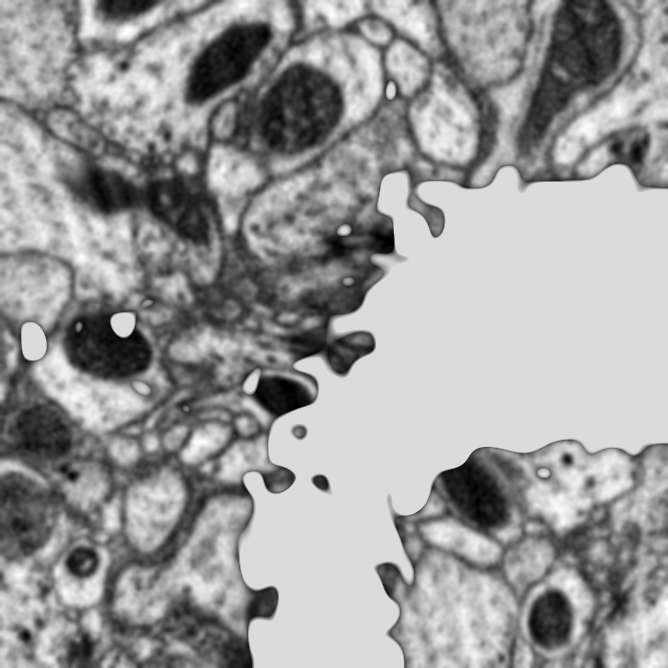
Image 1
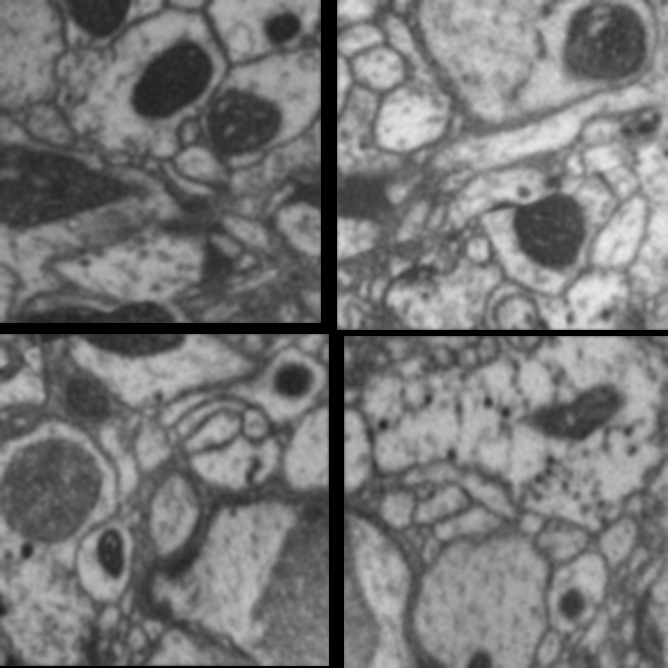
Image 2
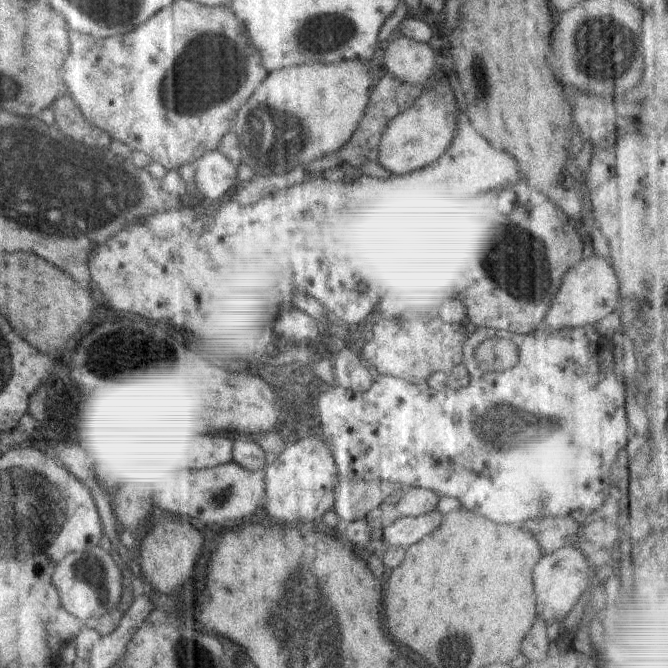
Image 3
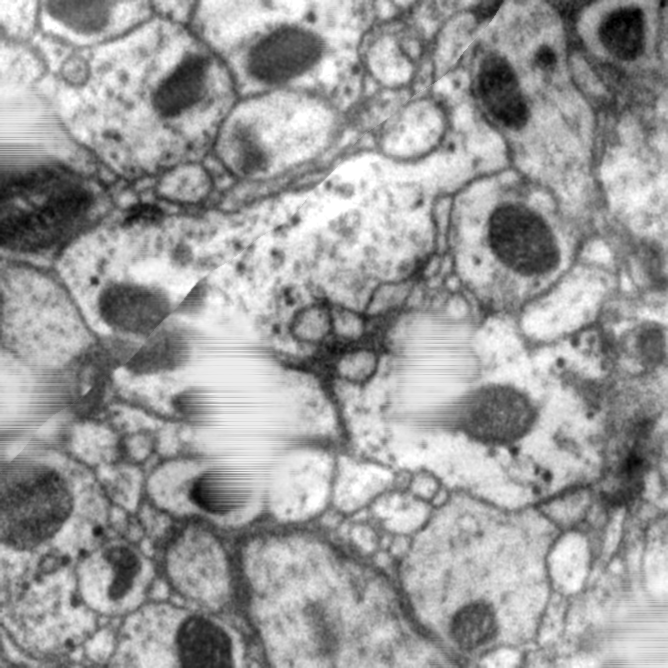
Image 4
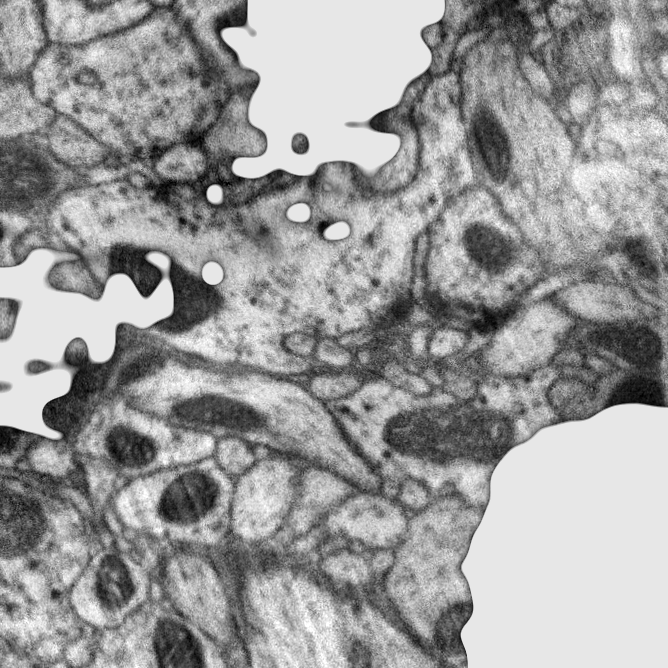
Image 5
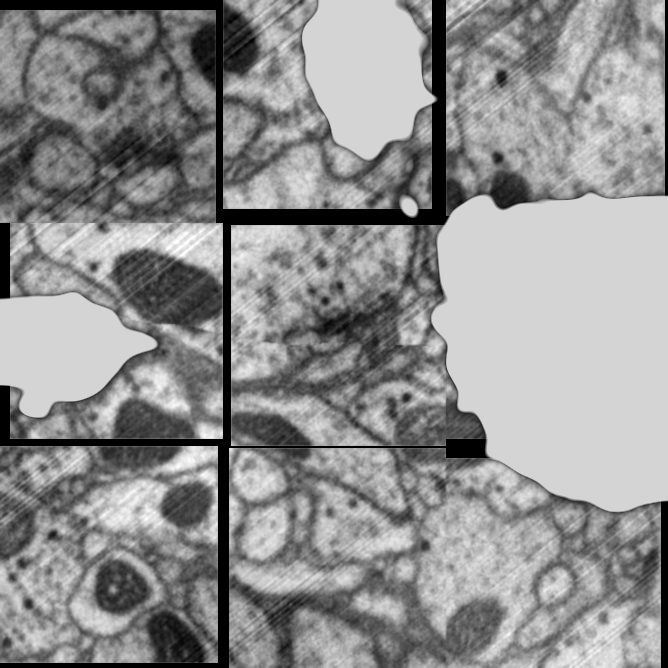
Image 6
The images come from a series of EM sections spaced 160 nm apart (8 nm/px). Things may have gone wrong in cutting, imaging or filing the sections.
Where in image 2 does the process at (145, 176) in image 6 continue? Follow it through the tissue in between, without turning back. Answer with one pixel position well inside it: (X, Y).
(196, 161)

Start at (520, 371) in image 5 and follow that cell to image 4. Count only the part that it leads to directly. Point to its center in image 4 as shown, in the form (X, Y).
(573, 303)

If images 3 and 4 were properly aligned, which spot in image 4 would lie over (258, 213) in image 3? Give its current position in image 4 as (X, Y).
(245, 226)

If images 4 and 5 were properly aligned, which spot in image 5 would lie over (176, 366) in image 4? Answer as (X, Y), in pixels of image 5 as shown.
(160, 376)

